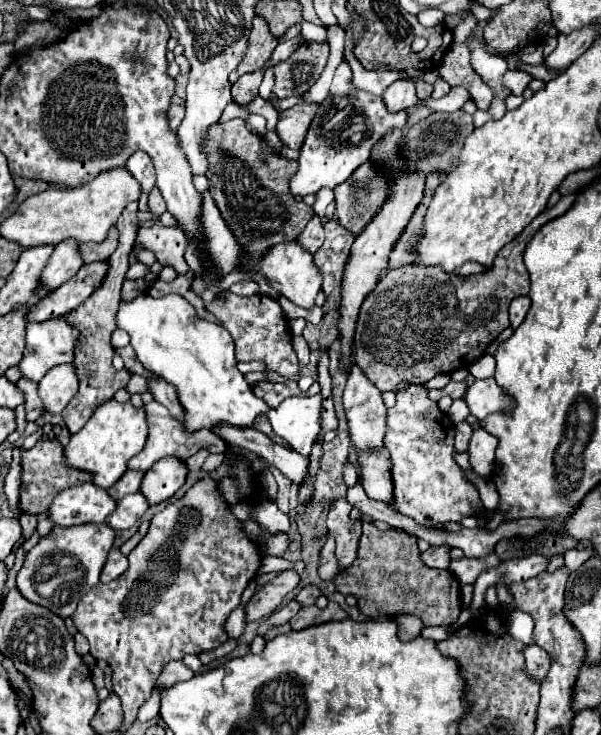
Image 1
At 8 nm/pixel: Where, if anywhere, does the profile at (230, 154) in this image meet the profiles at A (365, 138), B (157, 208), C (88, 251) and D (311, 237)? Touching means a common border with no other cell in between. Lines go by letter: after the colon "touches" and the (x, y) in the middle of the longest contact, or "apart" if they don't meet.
A: touches (290, 179)
B: apart
C: apart
D: touches (305, 226)

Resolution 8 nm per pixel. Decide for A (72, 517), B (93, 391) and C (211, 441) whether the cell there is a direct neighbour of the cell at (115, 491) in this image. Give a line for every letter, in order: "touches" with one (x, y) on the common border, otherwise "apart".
A: touches (110, 496)
B: apart
C: touches (136, 470)

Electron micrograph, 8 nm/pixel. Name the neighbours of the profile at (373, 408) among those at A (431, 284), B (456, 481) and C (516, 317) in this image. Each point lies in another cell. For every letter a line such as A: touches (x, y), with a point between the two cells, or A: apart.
A: touches (367, 378)
B: touches (389, 458)
C: apart

